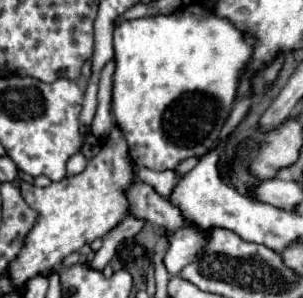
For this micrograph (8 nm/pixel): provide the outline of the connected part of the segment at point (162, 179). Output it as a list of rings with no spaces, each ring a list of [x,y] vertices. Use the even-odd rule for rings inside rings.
[[[135,163],[131,167],[133,167],[133,173],[141,181],[153,185],[157,189],[157,193],[163,195],[163,197],[169,197],[171,189],[175,187],[175,181],[179,181],[179,177],[173,171],[161,171],[161,173],[157,173],[157,171],[151,171],[151,169],[147,169],[143,165],[135,165]]]

